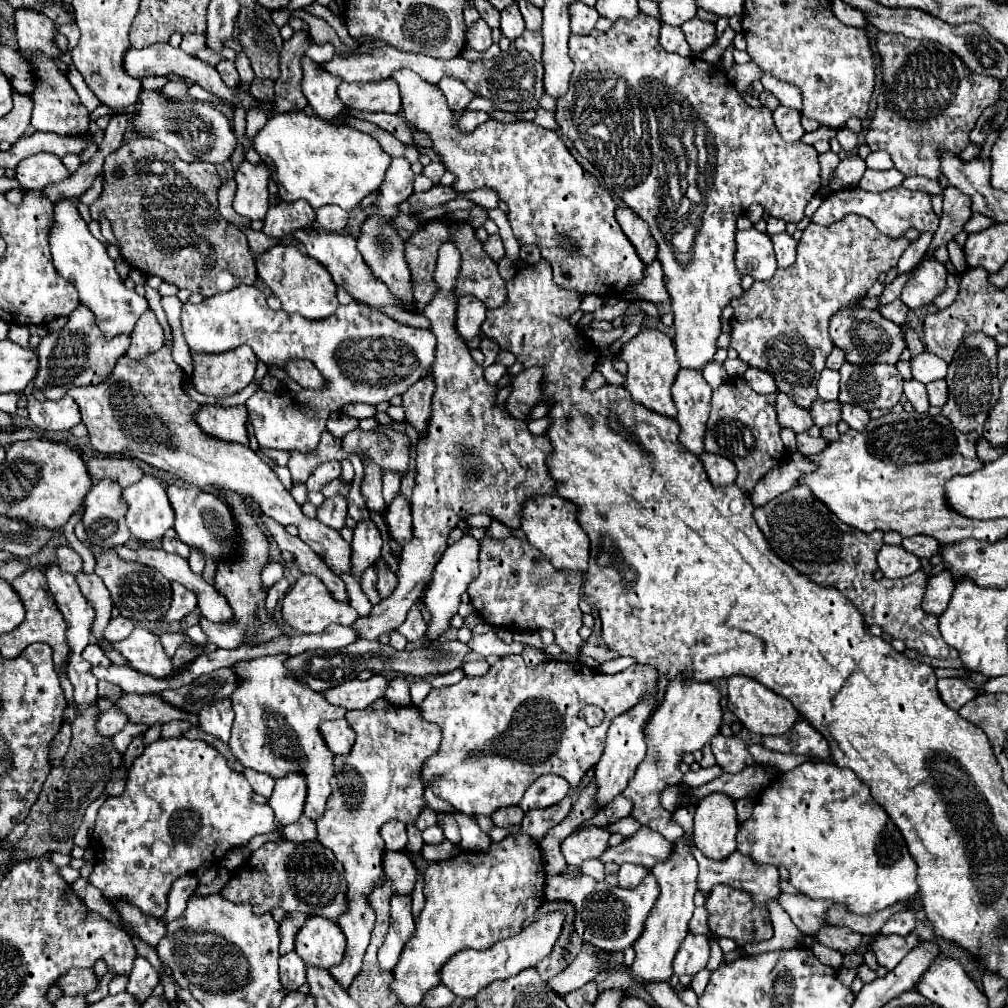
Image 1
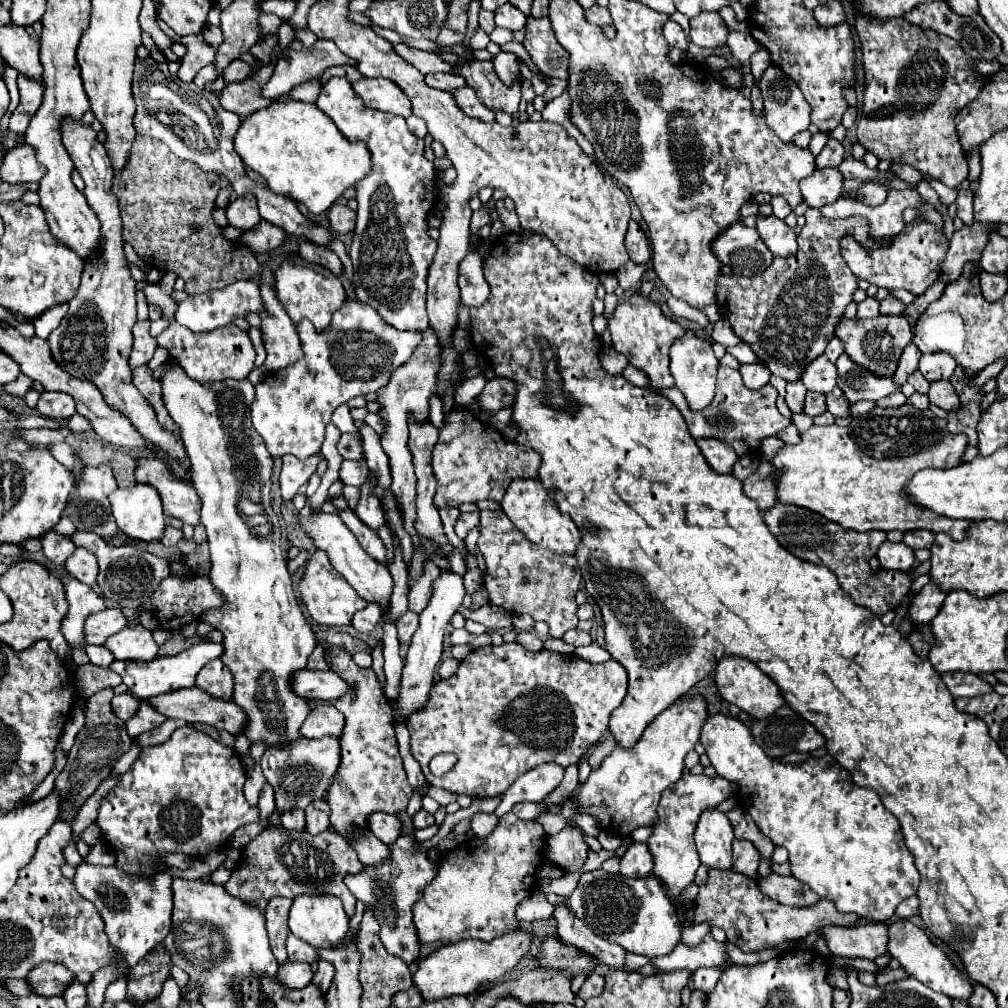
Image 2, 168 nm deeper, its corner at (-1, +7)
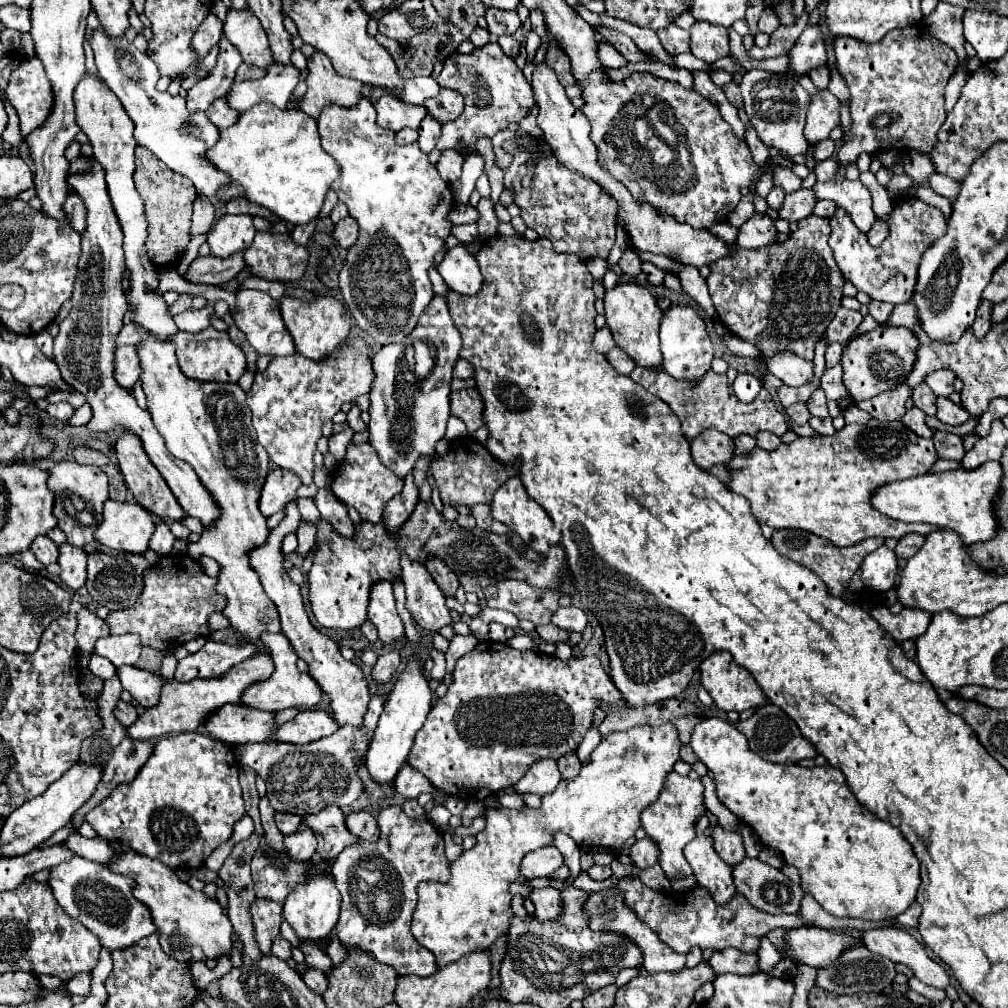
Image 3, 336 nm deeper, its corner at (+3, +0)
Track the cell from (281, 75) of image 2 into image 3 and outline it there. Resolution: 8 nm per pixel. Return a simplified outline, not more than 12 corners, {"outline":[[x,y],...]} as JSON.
{"outline":[[273,62],[265,78],[235,82],[225,98],[237,112],[259,102],[285,108],[297,86],[293,64]]}

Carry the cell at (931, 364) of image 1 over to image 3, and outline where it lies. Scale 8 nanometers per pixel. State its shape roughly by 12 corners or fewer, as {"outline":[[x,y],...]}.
{"outline":[[937,370],[927,376],[925,384],[937,396],[955,392],[955,372]]}

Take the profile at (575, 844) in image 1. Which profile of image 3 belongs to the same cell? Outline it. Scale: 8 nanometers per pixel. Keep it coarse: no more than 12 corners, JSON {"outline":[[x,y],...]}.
{"outline":[[555,846],[539,848],[521,862],[521,876],[545,878],[563,864]]}

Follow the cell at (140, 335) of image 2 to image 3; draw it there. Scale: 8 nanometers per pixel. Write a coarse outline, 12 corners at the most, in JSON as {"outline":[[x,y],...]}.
{"outline":[[135,346],[115,350],[115,382],[131,390],[141,366]]}

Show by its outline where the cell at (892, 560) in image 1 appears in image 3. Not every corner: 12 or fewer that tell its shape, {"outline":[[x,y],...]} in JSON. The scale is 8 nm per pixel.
{"outline":[[881,546],[859,566],[865,588],[895,586],[897,556]]}

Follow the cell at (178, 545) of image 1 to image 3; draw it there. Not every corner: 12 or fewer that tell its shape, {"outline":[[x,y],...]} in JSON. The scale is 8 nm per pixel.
{"outline":[[163,520],[155,526],[149,548],[165,556],[173,550],[175,536]]}

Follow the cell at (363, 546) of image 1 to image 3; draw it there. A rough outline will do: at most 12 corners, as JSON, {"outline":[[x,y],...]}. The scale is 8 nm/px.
{"outline":[[369,442],[347,446],[331,490],[377,524],[403,480]]}

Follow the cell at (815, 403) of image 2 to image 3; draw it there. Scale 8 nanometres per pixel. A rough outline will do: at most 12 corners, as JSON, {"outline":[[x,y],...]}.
{"outline":[[803,402],[783,408],[795,426],[807,424],[811,414]]}

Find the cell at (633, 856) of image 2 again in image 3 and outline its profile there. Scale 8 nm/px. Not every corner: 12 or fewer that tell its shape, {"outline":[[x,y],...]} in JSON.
{"outline":[[645,836],[631,846],[639,870],[657,864],[659,850]]}

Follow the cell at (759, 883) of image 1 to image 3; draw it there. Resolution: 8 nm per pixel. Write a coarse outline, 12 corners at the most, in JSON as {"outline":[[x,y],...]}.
{"outline":[[717,824],[715,852],[729,866],[745,858],[741,836]]}

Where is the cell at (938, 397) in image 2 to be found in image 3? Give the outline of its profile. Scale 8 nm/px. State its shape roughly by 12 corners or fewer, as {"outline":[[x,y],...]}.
{"outline":[[937,398],[937,418],[961,426],[969,414],[949,398]]}

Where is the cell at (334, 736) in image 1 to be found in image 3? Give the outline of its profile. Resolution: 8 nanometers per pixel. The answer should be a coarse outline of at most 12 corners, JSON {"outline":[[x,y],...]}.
{"outline":[[301,710],[275,732],[275,740],[309,744],[339,724],[323,710]]}

